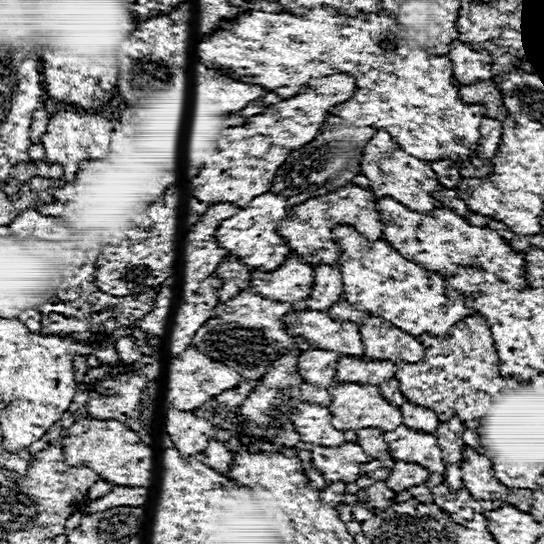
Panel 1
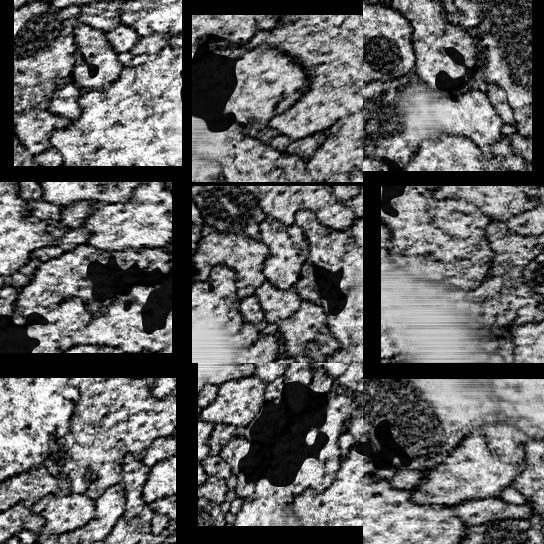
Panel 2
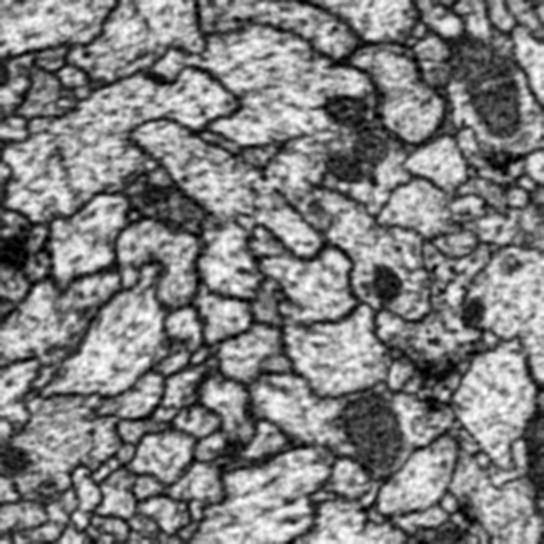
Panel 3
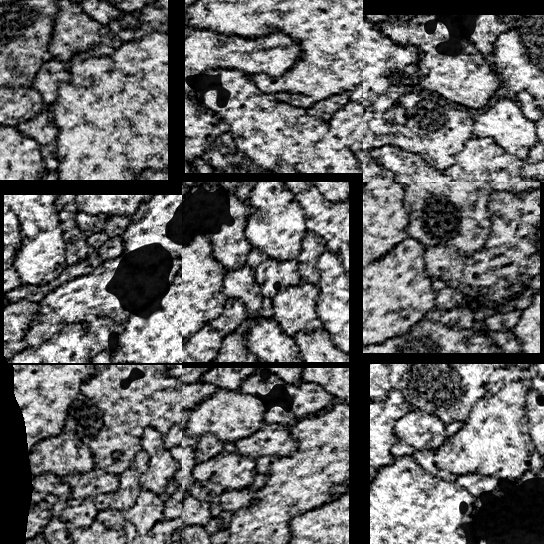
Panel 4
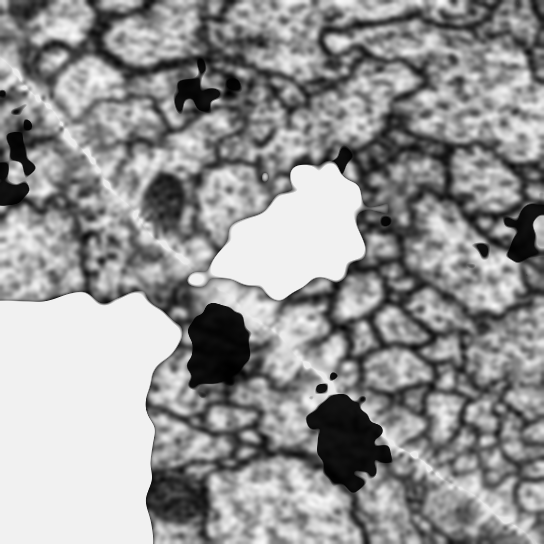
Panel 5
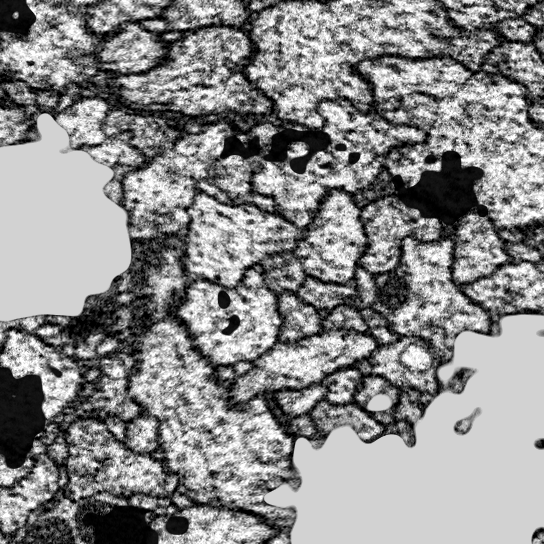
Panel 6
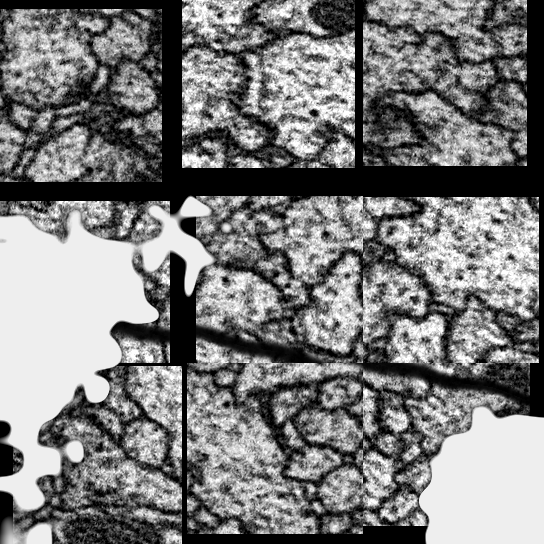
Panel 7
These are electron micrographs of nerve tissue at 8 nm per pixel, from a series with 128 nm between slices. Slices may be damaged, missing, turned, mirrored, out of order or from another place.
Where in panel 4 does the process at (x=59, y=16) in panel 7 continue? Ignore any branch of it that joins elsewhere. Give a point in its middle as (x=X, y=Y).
(x=539, y=55)

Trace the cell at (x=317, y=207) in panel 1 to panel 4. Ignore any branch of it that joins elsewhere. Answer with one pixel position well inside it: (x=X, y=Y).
(x=229, y=246)

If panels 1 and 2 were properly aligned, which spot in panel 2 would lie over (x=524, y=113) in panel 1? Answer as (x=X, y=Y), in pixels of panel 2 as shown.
(x=19, y=153)

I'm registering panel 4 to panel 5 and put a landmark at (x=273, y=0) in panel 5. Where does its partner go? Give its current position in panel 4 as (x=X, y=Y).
(x=338, y=16)

